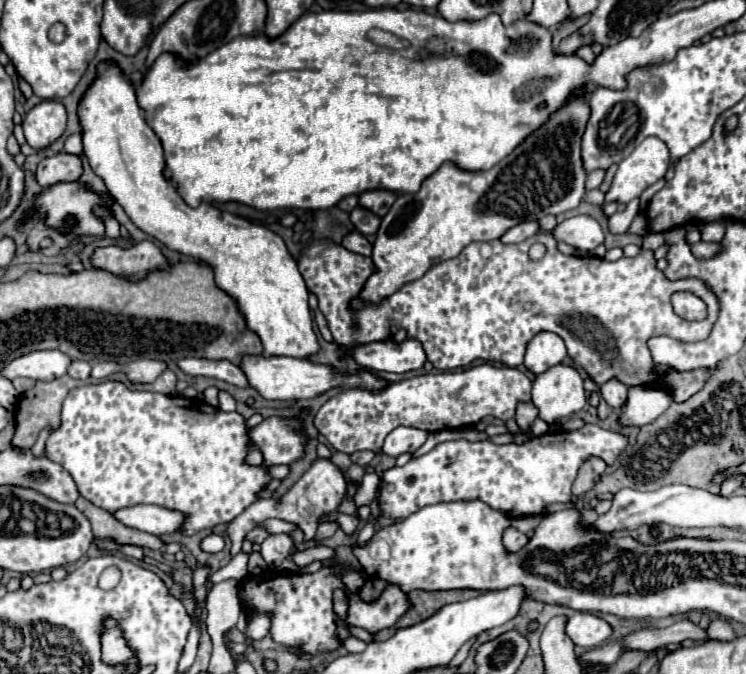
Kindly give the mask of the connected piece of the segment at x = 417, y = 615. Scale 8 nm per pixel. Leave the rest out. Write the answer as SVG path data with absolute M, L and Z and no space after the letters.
M446 590L446 592L410 592L408 594L408 602L410 608L408 612L390 628L384 628L380 632L374 632L372 638L374 640L388 640L390 636L394 636L396 630L406 628L406 626L414 626L426 618L430 618L432 614L436 614L442 606L452 604L452 602L462 602L468 598L476 598L480 596L480 590Z

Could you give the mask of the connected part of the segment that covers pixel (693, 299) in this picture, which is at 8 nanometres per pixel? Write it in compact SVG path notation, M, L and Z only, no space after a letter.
M674 292L672 306L674 306L674 312L684 320L704 320L708 314L706 304L692 292Z

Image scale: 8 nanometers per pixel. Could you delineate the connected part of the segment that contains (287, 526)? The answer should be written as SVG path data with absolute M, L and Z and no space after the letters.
M270 518L270 520L262 522L260 526L262 526L262 528L266 528L268 532L272 532L272 534L291 534L298 528L297 525L284 522L284 520L278 520L278 518Z

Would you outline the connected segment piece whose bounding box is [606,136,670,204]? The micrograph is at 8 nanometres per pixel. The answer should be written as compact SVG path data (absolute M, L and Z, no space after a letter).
M656 136L646 138L634 148L634 152L628 158L624 158L618 164L616 176L606 194L606 202L628 204L656 180L664 178L668 166L670 166L668 146Z

